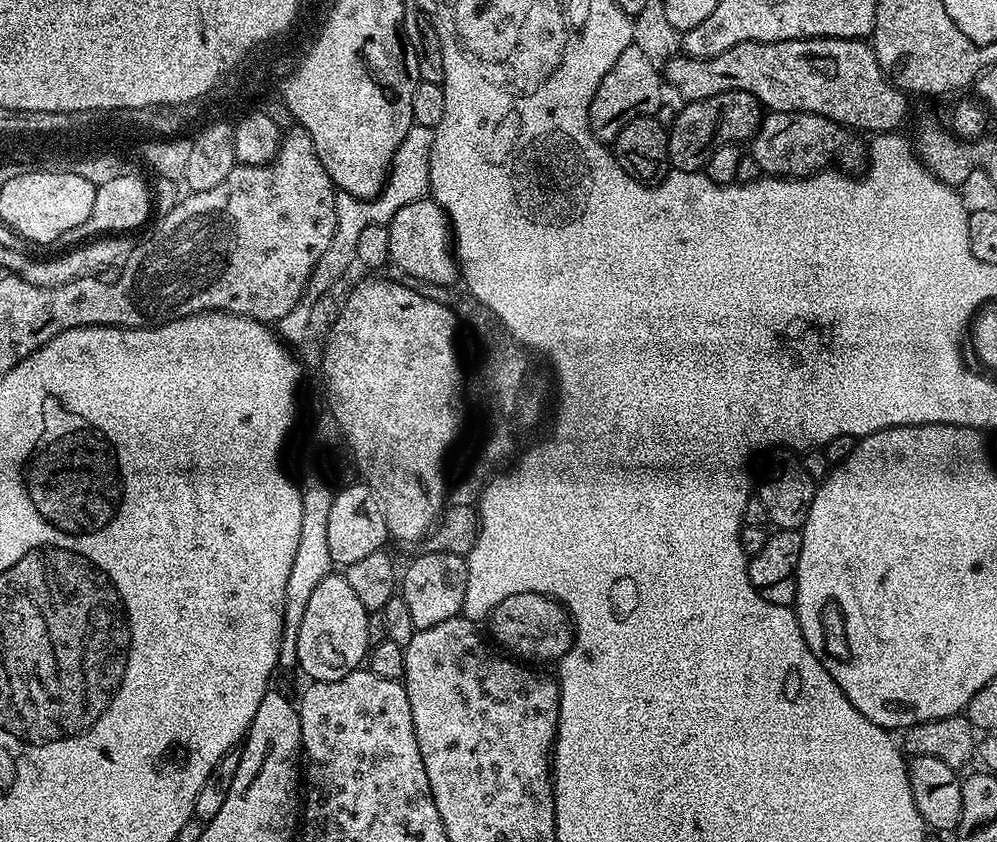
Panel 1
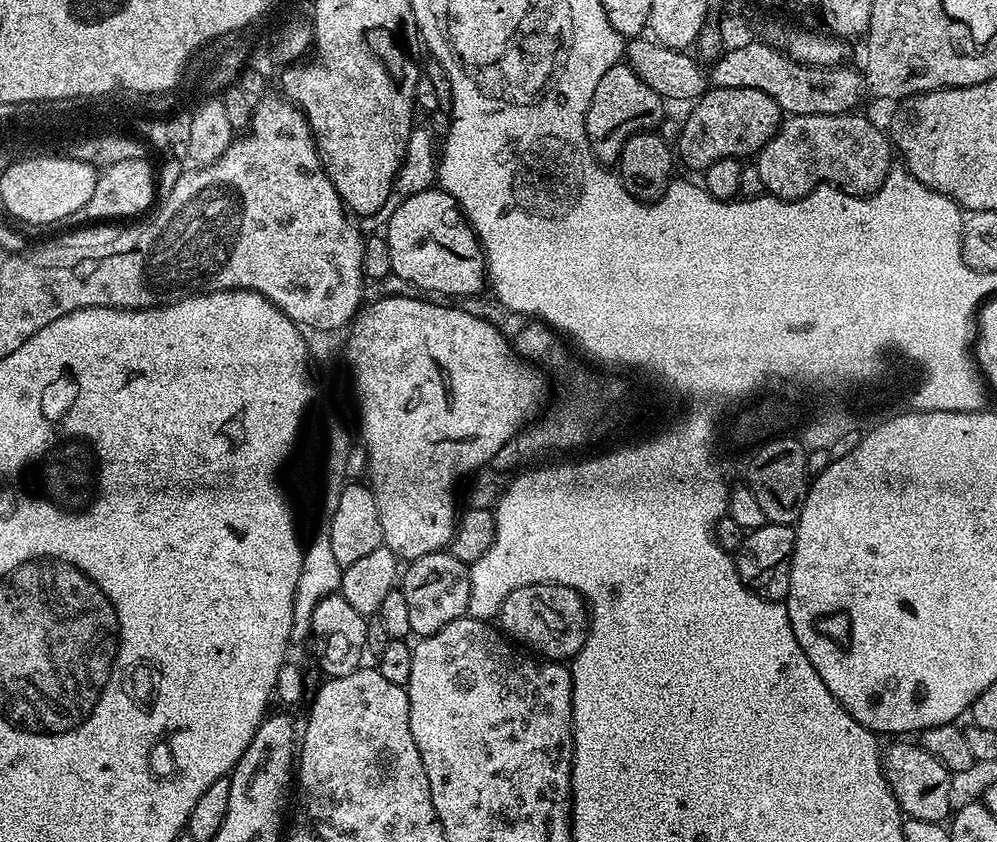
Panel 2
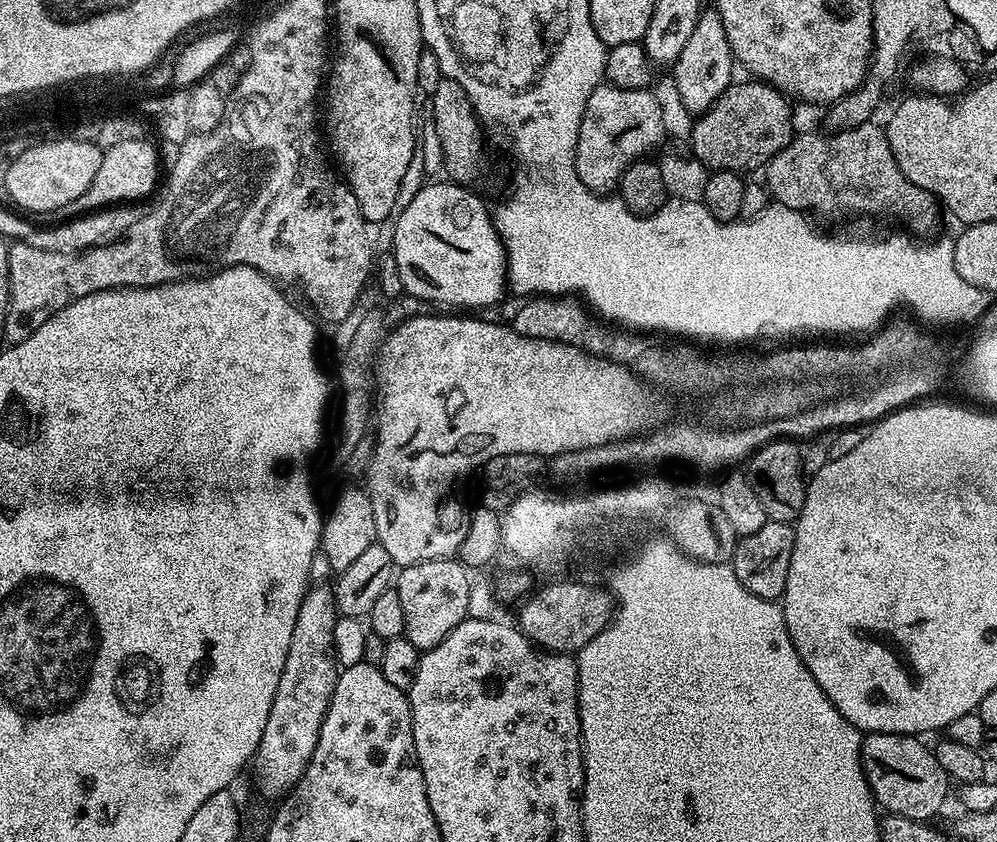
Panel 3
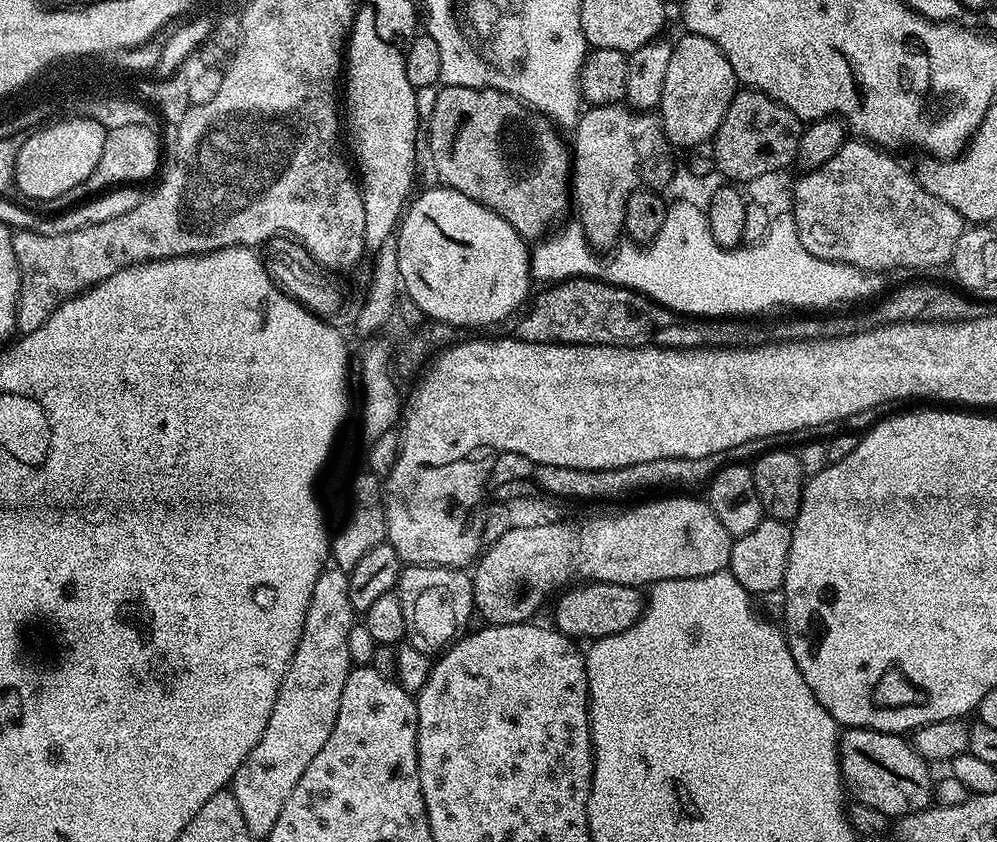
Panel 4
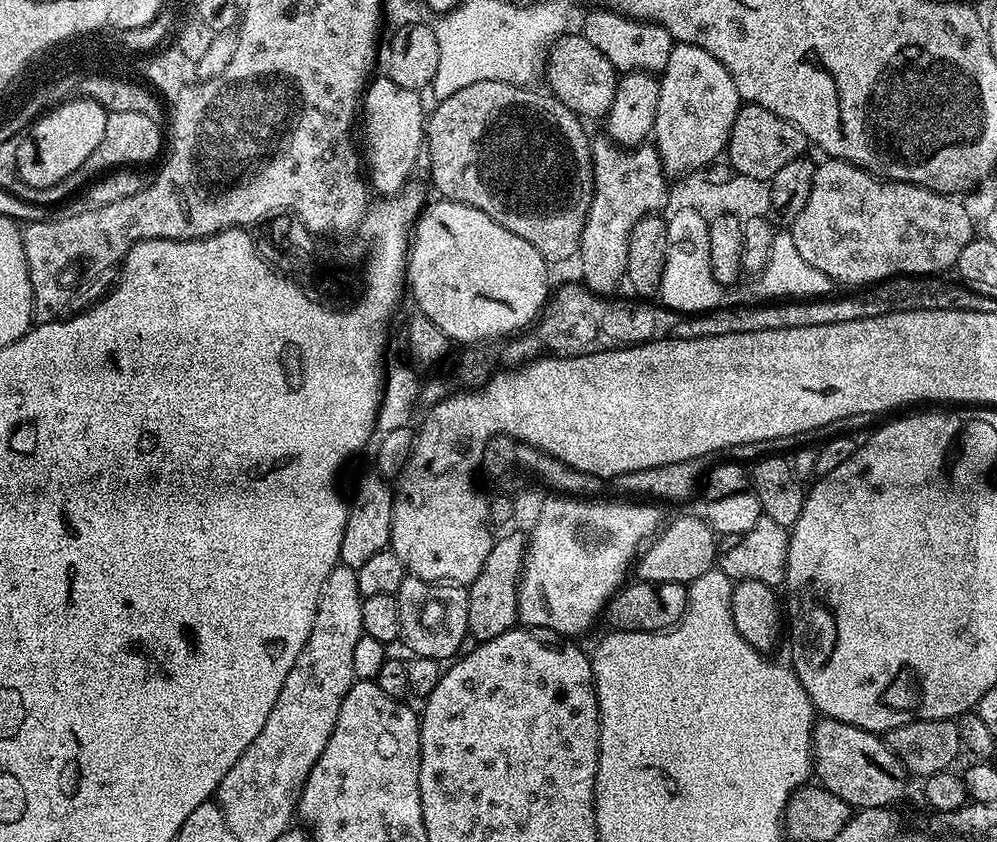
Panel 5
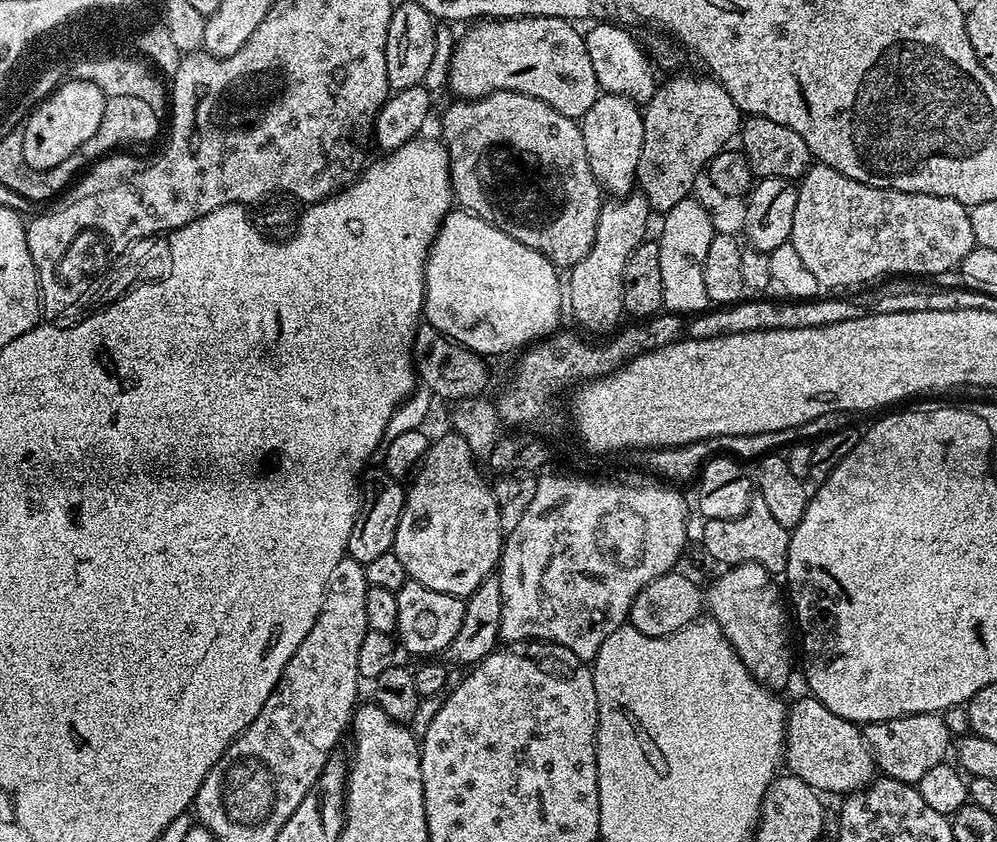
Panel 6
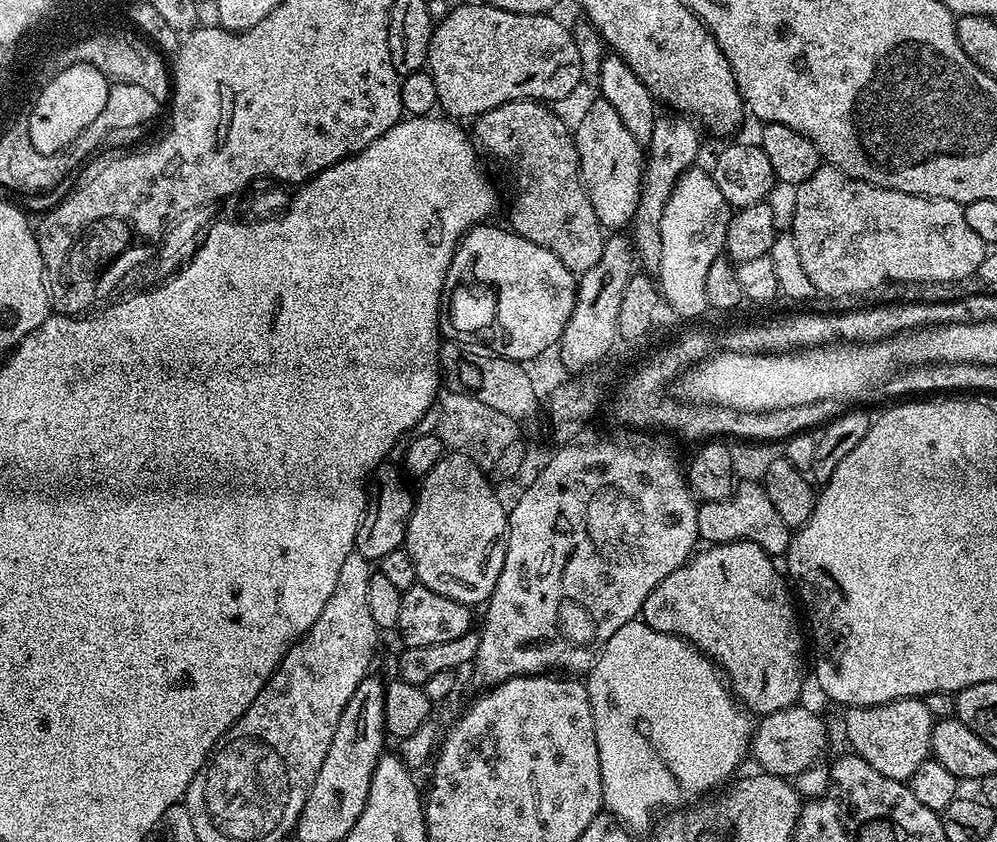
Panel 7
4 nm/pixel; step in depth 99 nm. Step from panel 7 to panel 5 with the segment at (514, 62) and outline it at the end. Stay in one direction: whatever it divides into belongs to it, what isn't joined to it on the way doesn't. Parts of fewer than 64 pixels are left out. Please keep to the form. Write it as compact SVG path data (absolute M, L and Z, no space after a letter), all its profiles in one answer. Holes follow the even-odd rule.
M565 34L548 49L548 62L546 65L547 87L551 95L563 102L577 116L591 122L599 118L607 117L610 106L614 102L614 90L618 73L616 68L602 54L586 42L583 34ZM552 87L552 88L551 88Z

